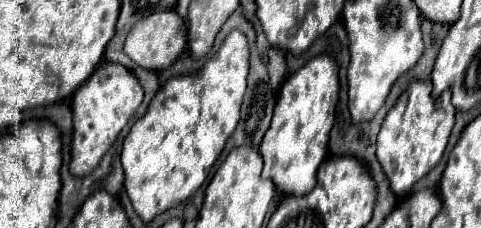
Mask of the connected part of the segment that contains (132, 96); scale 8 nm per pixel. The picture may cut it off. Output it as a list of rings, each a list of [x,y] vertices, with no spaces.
[[[102,63],[94,75],[74,93],[72,99],[72,121],[74,121],[74,139],[72,139],[72,163],[70,171],[76,177],[88,175],[106,151],[114,145],[122,127],[136,113],[142,103],[142,87],[138,79],[118,63]]]

